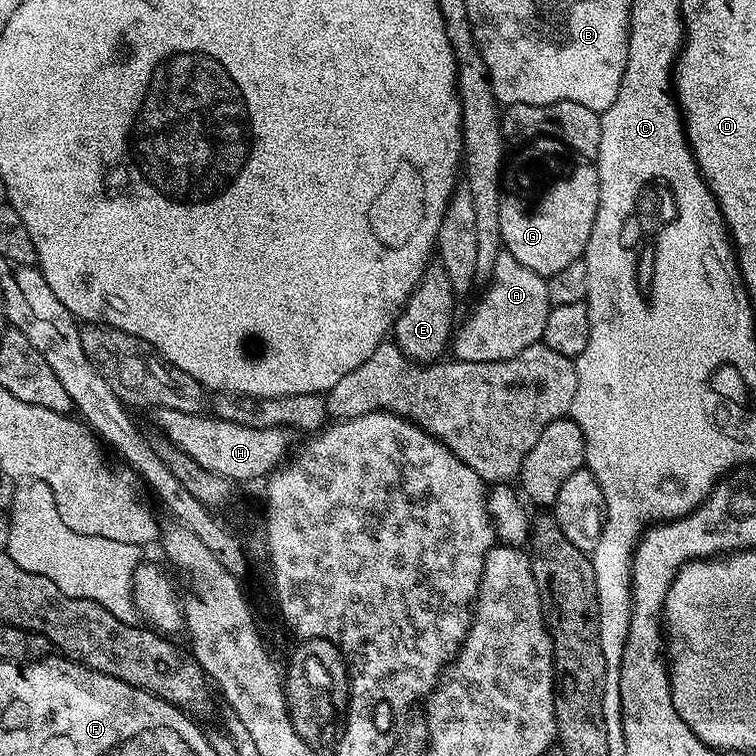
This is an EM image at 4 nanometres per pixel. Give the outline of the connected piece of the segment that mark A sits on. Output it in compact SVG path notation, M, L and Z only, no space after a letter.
M501 251L494 262L491 280L487 281L484 297L476 304L472 317L455 329L450 348L455 359L466 362L502 362L522 354L526 346L543 341L548 317L548 282L534 270L522 266L518 258Z

